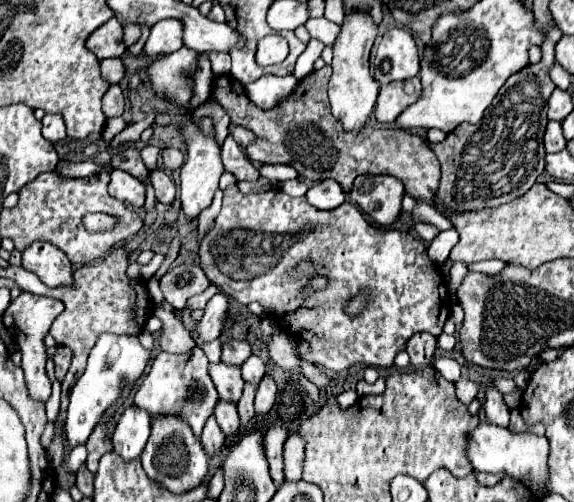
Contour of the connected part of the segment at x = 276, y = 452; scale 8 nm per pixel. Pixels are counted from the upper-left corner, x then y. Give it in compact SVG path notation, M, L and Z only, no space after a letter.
M271 426L265 432L265 454L267 454L267 462L271 468L271 478L275 482L275 486L281 486L285 482L283 478L283 444L287 440L289 432L283 430L281 426Z

